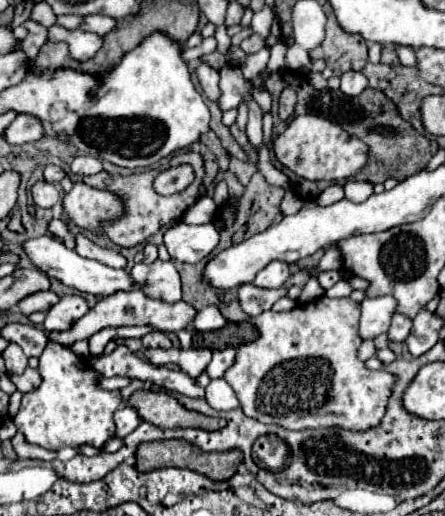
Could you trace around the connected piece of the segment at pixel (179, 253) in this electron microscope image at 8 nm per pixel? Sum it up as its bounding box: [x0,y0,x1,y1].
[165,222,219,262]

